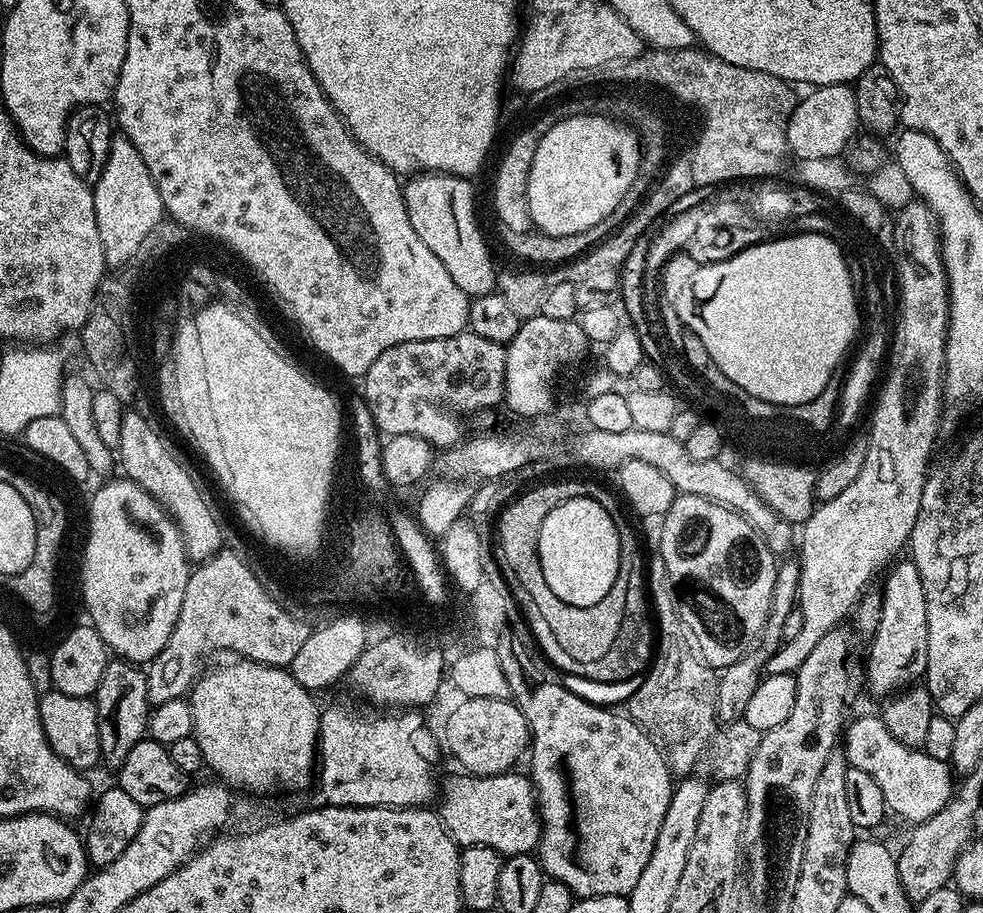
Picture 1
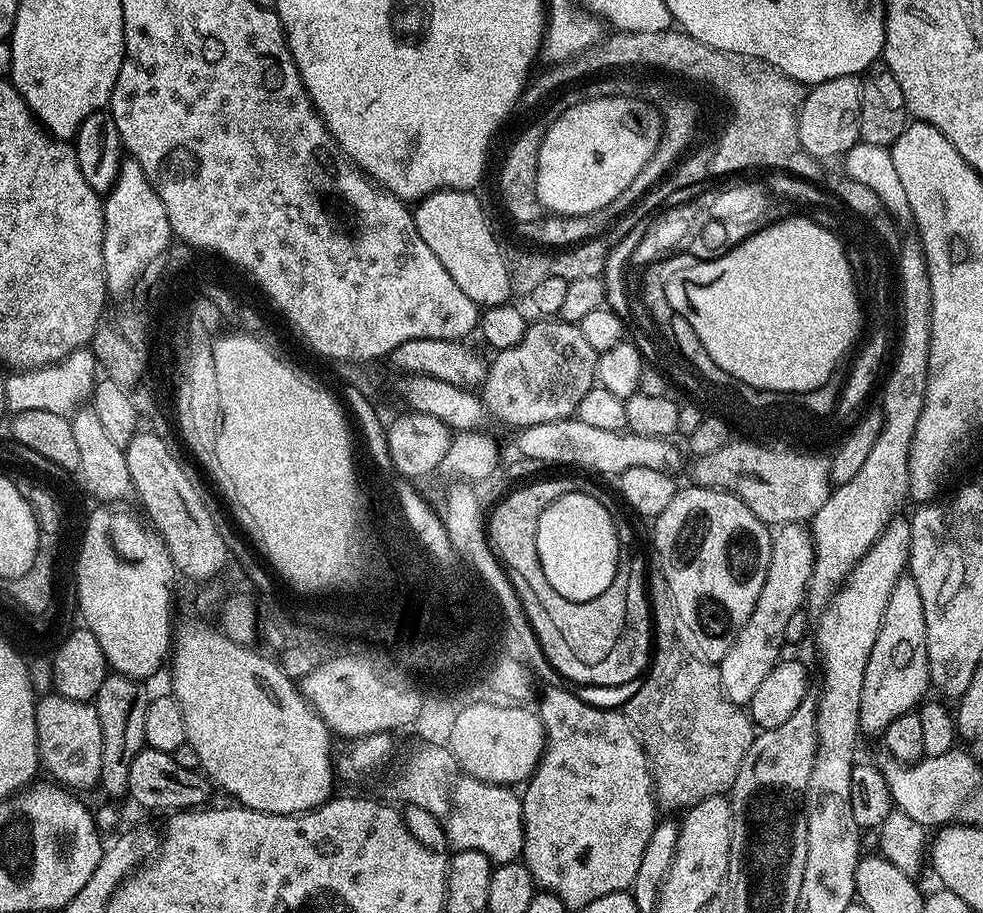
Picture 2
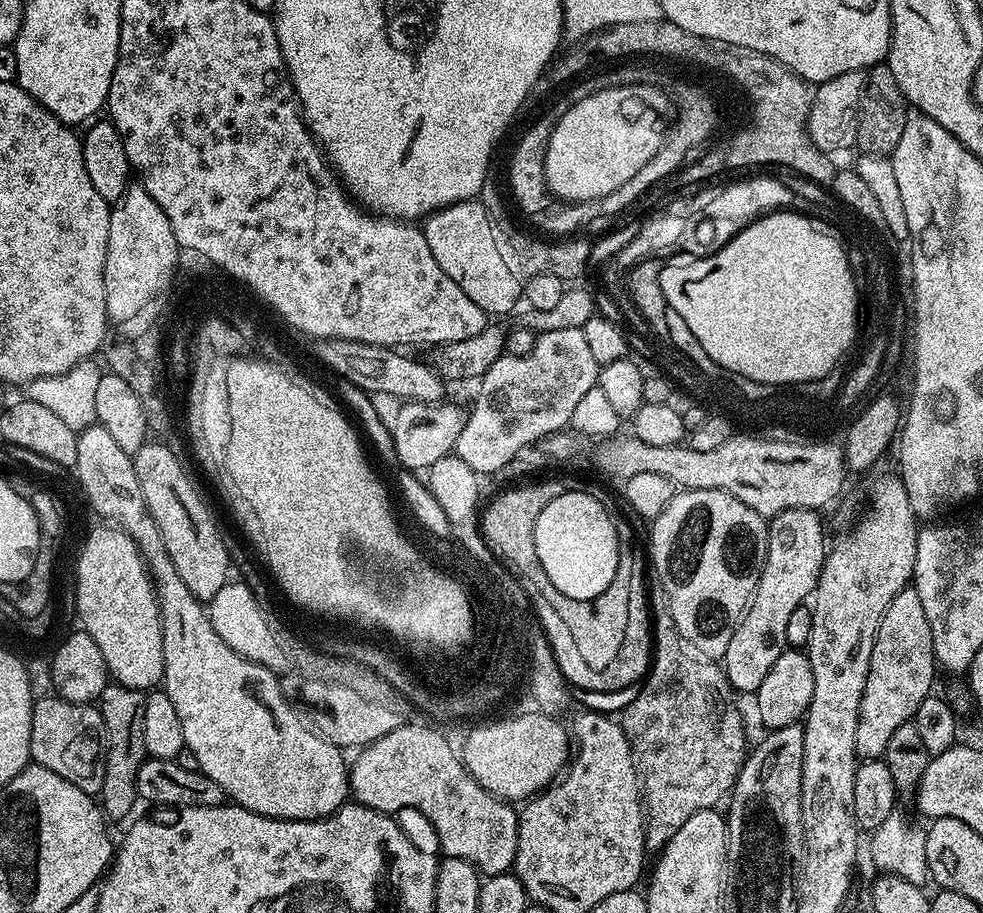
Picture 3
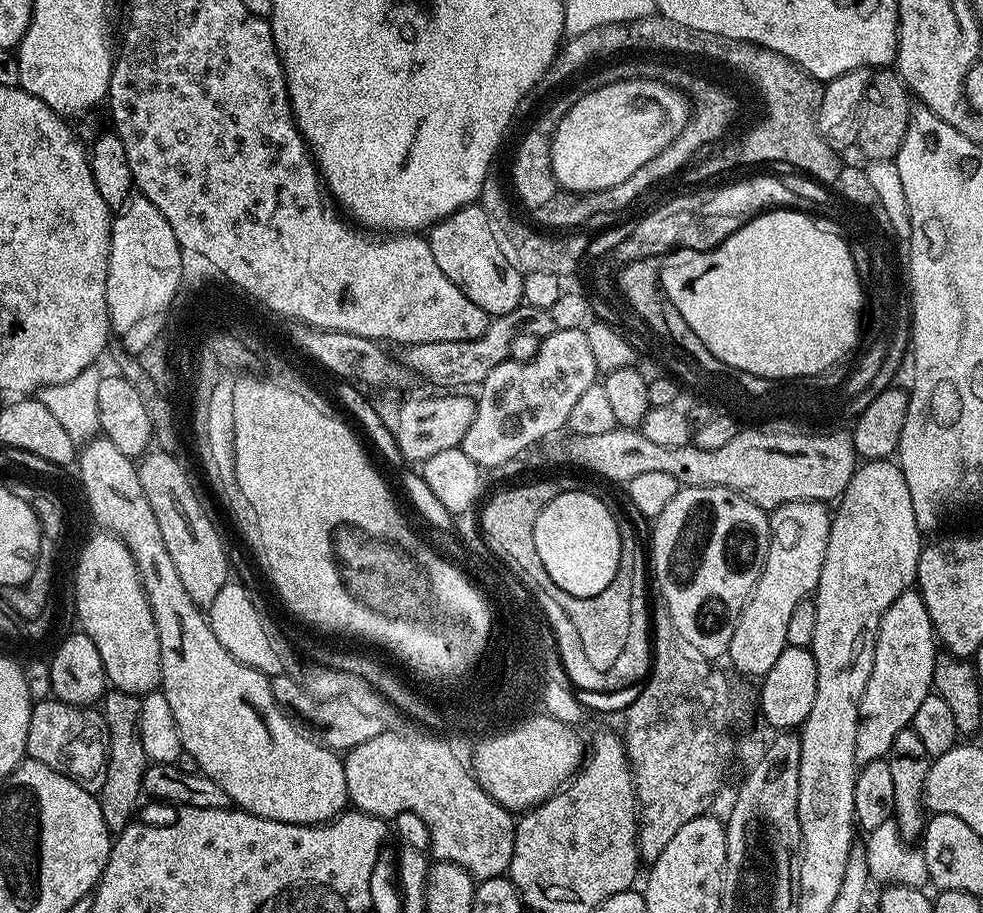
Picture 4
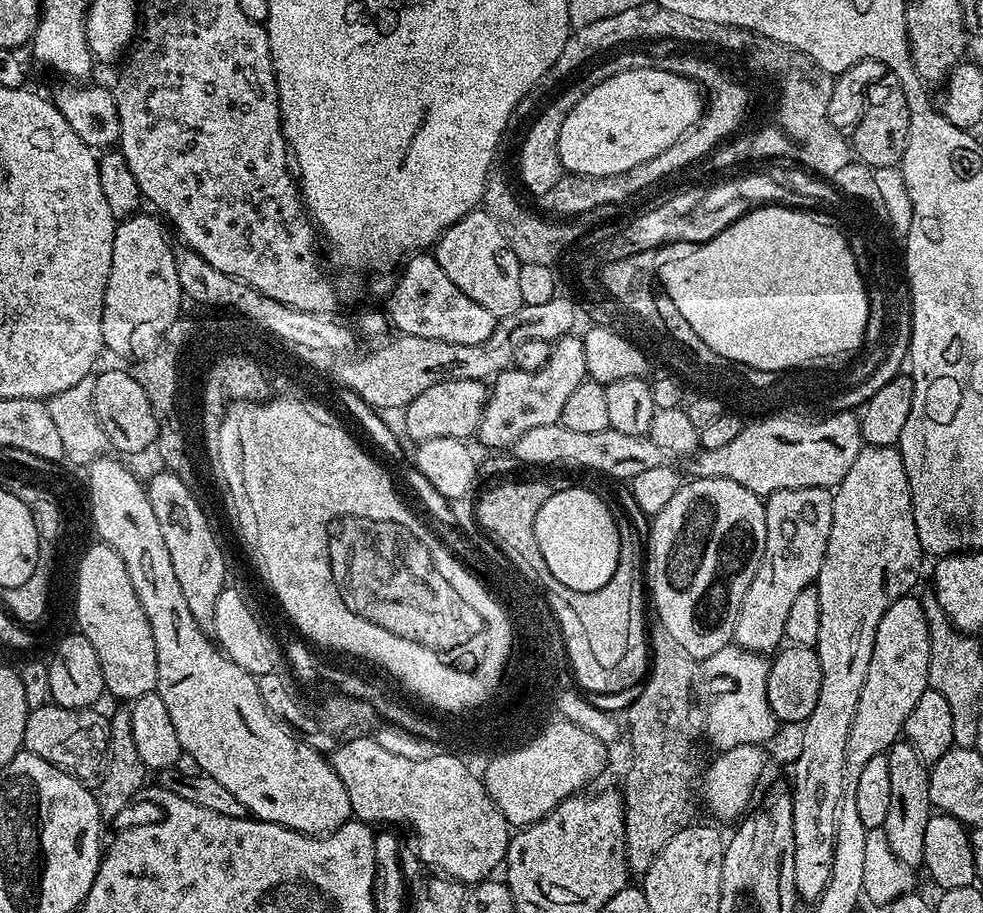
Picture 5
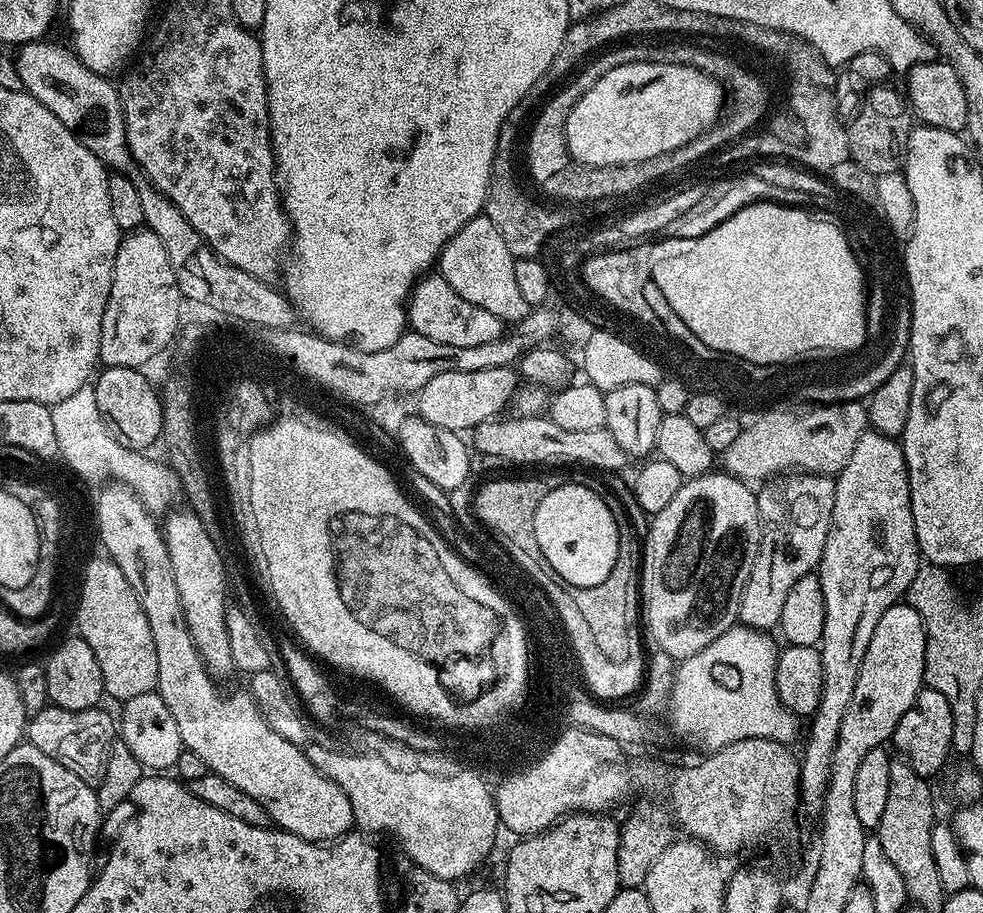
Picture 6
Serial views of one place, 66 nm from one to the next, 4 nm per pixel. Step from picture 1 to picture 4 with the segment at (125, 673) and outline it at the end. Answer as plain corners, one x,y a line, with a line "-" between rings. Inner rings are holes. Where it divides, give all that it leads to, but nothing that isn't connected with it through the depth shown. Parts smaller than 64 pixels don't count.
105,691
102,697
102,711
108,724
108,765
106,782
102,782
98,799
109,829
119,830
133,819
132,811
135,810
140,796
142,797
144,771
150,763
148,755
142,750
140,734
136,731
136,723
140,717
140,697
132,696
128,692

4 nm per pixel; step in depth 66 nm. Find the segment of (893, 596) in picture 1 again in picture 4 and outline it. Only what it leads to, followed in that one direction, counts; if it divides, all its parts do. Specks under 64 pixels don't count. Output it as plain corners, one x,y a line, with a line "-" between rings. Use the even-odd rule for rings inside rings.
919,591
903,592
882,614
876,635
874,666
860,699
860,720
856,724
854,756
857,765
885,759
894,738
911,725
918,706
933,691
932,679
938,655
938,637
928,607

